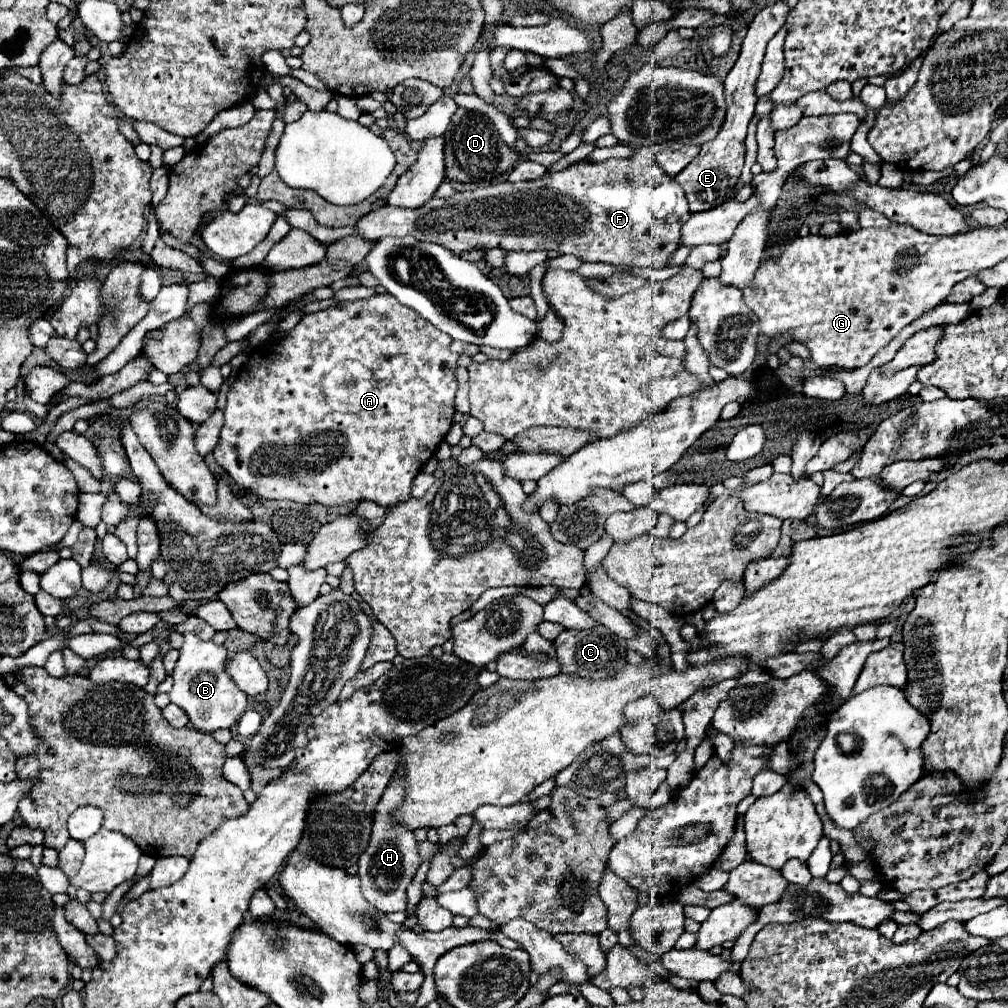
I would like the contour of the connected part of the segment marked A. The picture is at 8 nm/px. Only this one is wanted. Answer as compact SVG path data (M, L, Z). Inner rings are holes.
M374 295L370 299L358 299L352 303L344 303L340 307L330 307L312 315L304 315L304 319L288 333L286 339L276 341L270 339L268 343L256 347L246 365L240 369L238 381L228 391L228 405L224 409L226 423L220 431L220 441L214 449L214 459L220 467L226 469L226 473L242 487L250 489L252 493L264 497L264 499L290 499L296 503L322 503L328 507L336 505L348 505L352 501L378 501L380 505L392 505L398 501L410 499L410 487L414 477L422 471L422 465L436 455L436 449L440 441L446 437L452 415L454 415L454 393L458 387L458 381L454 377L454 367L458 361L458 355L450 351L452 339L446 337L440 329L434 329L434 325L422 321L414 309L400 305L396 297Z

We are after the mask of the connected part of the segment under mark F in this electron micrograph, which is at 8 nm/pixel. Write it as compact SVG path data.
M638 147L634 151L632 157L628 159L608 159L602 163L574 163L572 167L566 167L562 171L556 173L546 173L546 177L534 179L534 181L522 181L522 183L498 183L498 185L488 185L482 189L472 189L472 191L458 191L448 199L430 199L428 203L424 203L418 209L404 209L404 207L378 207L374 211L370 211L366 217L362 217L356 227L358 227L358 235L366 237L366 239L382 239L382 237L406 237L412 235L416 241L428 241L428 243L436 243L442 245L454 253L462 253L462 251L472 251L472 249L494 249L500 247L506 253L510 251L558 251L562 255L574 255L582 261L588 263L606 263L612 265L616 269L630 269L630 267L652 267L652 269L664 269L670 263L670 257L674 255L674 251L680 247L680 231L682 225L686 223L686 217L690 217L690 209L688 209L688 201L686 195L682 191L682 187L678 185L678 181L674 177L670 177L656 161L656 153L654 149L648 147Z

